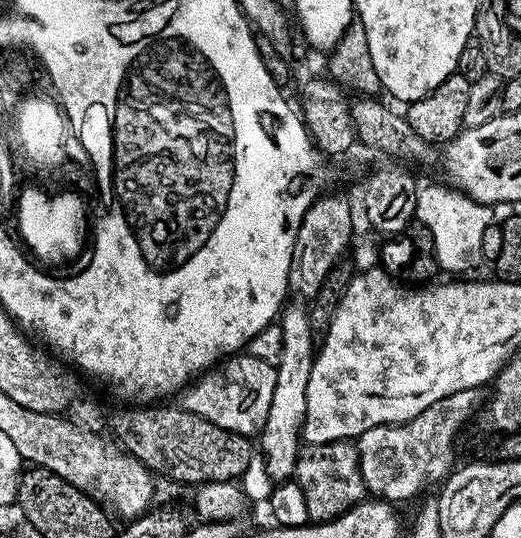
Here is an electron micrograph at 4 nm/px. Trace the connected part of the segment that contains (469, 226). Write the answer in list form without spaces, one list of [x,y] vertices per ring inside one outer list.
[[[428,186],[416,195],[416,218],[430,228],[434,236],[436,259],[441,271],[468,270],[476,262],[480,249],[484,246],[484,233],[492,222],[491,205],[475,202],[455,188]]]

